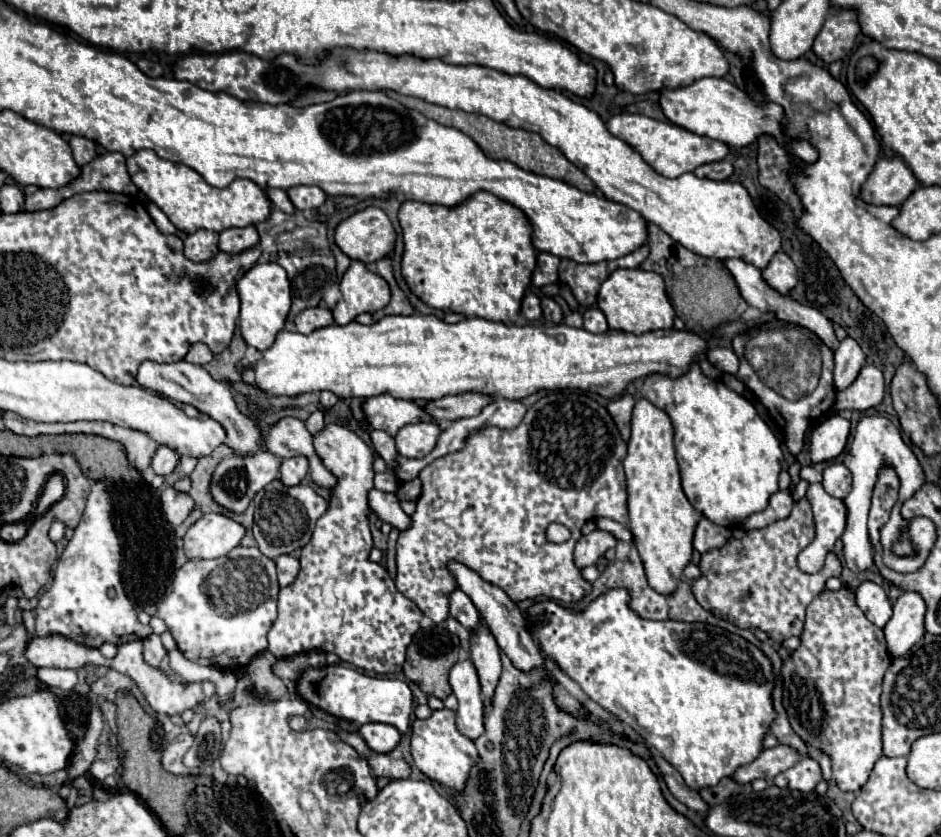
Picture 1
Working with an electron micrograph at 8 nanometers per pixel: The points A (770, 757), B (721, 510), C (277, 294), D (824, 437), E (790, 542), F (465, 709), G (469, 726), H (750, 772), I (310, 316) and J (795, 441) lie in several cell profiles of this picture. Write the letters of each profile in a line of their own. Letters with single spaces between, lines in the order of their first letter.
A H
B
C
D
E
F G
I
J

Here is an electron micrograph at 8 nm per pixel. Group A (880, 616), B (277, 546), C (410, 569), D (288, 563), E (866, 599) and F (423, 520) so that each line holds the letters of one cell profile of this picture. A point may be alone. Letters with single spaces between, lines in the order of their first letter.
A E
B
C F
D

